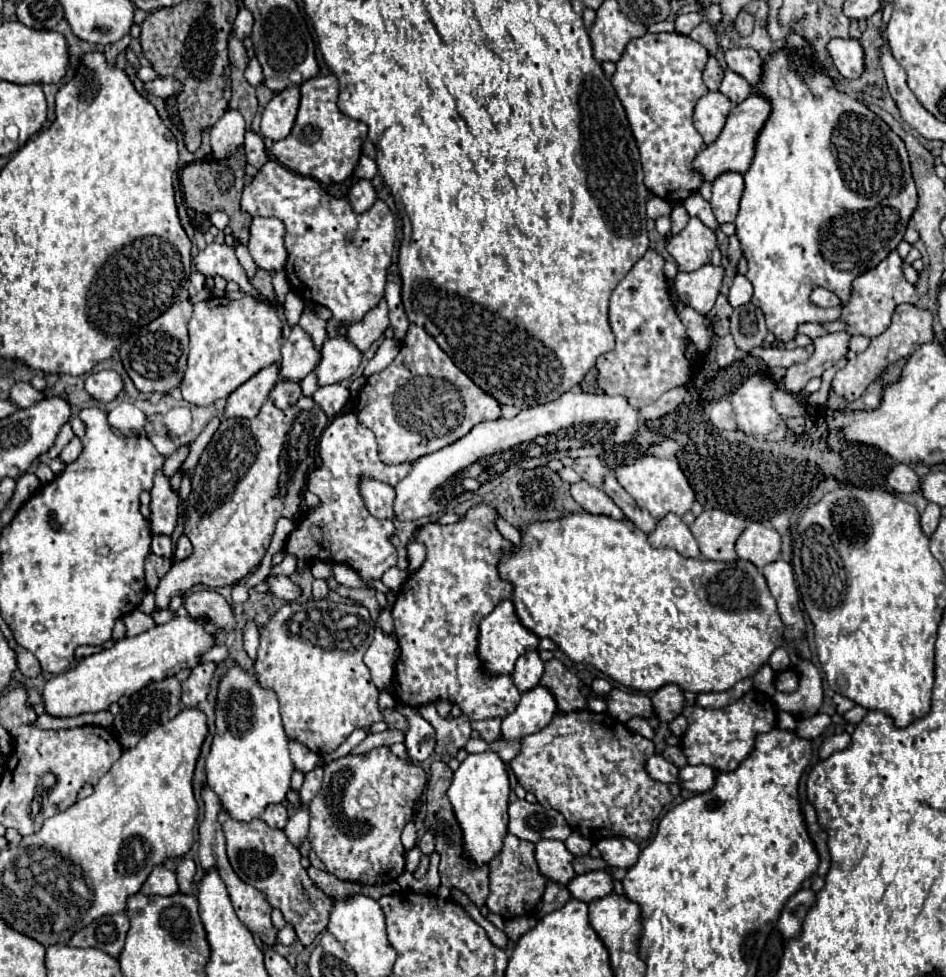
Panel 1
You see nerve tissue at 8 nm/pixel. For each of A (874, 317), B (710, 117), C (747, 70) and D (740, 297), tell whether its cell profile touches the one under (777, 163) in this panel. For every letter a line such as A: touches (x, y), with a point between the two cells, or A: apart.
A: touches (861, 274)
B: apart
C: touches (762, 74)
D: touches (750, 284)

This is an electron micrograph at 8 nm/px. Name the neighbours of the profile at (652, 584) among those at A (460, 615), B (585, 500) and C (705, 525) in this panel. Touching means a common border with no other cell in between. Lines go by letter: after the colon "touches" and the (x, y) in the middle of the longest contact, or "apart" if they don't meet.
A: touches (499, 572)
B: touches (604, 514)
C: touches (718, 560)

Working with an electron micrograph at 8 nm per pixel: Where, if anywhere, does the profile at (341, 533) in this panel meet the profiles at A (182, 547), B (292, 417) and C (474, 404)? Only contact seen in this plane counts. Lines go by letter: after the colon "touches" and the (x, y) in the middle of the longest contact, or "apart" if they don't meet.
A: apart
B: touches (315, 454)
C: touches (377, 444)

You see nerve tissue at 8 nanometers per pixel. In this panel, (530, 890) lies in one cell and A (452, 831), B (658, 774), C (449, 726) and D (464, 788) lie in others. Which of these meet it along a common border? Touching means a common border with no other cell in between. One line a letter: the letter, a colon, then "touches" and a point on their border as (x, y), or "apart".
A: touches (488, 884)
B: apart
C: apart
D: touches (500, 849)

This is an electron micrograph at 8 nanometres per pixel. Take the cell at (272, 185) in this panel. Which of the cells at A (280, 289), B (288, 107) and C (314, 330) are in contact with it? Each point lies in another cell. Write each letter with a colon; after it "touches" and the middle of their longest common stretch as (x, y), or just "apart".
A: touches (287, 278)
B: apart
C: touches (325, 330)

